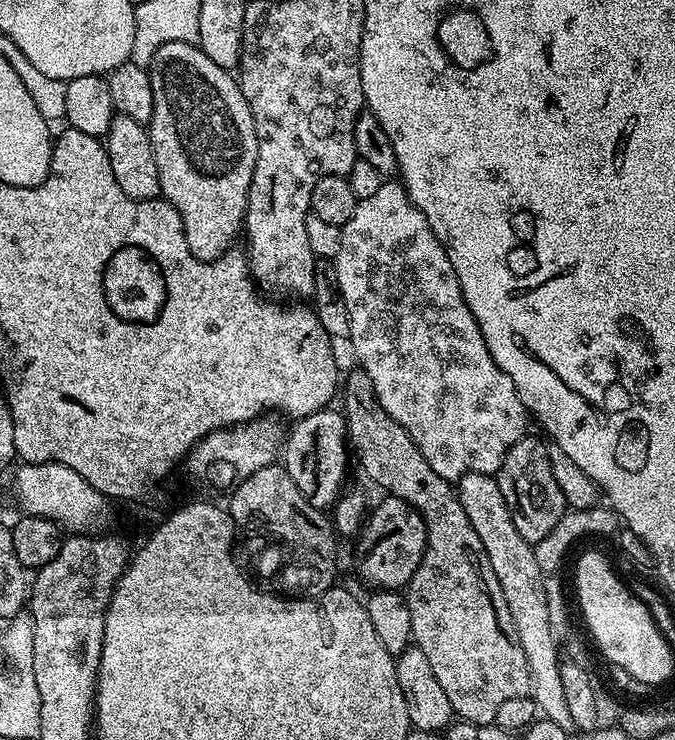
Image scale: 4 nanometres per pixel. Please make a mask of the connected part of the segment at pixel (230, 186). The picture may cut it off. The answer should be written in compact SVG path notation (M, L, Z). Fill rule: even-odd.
M163 44L154 50L152 61L146 67L150 90L154 90L154 114L146 127L154 150L154 166L158 166L160 196L178 210L190 254L199 260L217 260L235 245L232 243L236 235L241 235L244 211L248 209L254 162L258 162L256 123L250 114L250 106L237 77L229 69L218 66L218 62L210 62L196 44Z

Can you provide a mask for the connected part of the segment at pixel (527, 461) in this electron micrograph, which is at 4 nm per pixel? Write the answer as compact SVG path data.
M526 434L514 442L506 458L502 458L498 473L502 498L506 498L514 526L518 526L518 534L522 534L522 538L526 538L526 542L533 546L546 538L554 526L558 526L566 511L562 486L558 486L558 481L554 478L548 444L543 439L540 440L535 440L532 434Z

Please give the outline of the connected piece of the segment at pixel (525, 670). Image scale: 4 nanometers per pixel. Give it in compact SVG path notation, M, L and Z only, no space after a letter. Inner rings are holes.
M355 371L342 380L342 415L348 425L351 451L355 459L360 459L365 474L385 488L387 495L397 496L416 509L426 526L422 562L406 586L414 644L426 654L431 669L436 668L435 677L452 676L452 684L468 680L468 700L500 700L499 706L503 706L509 698L529 695L532 679L526 654L522 654L516 631L505 627L502 614L506 613L506 598L502 598L502 590L491 588L485 569L478 566L483 554L480 539L470 526L470 518L466 518L466 510L462 510L457 489L430 470L430 462L422 458L408 431L377 404L368 375ZM440 664L444 668L452 664L452 668L444 672ZM456 668L468 668L468 676L456 672Z

